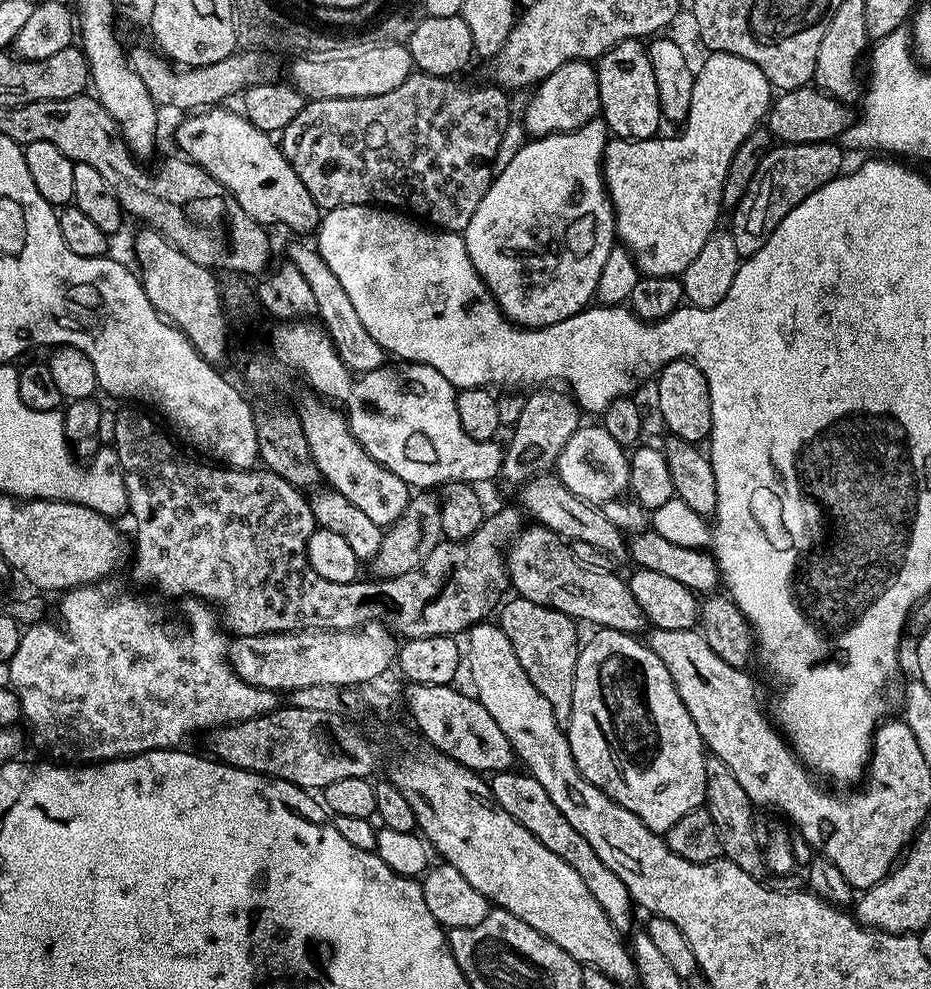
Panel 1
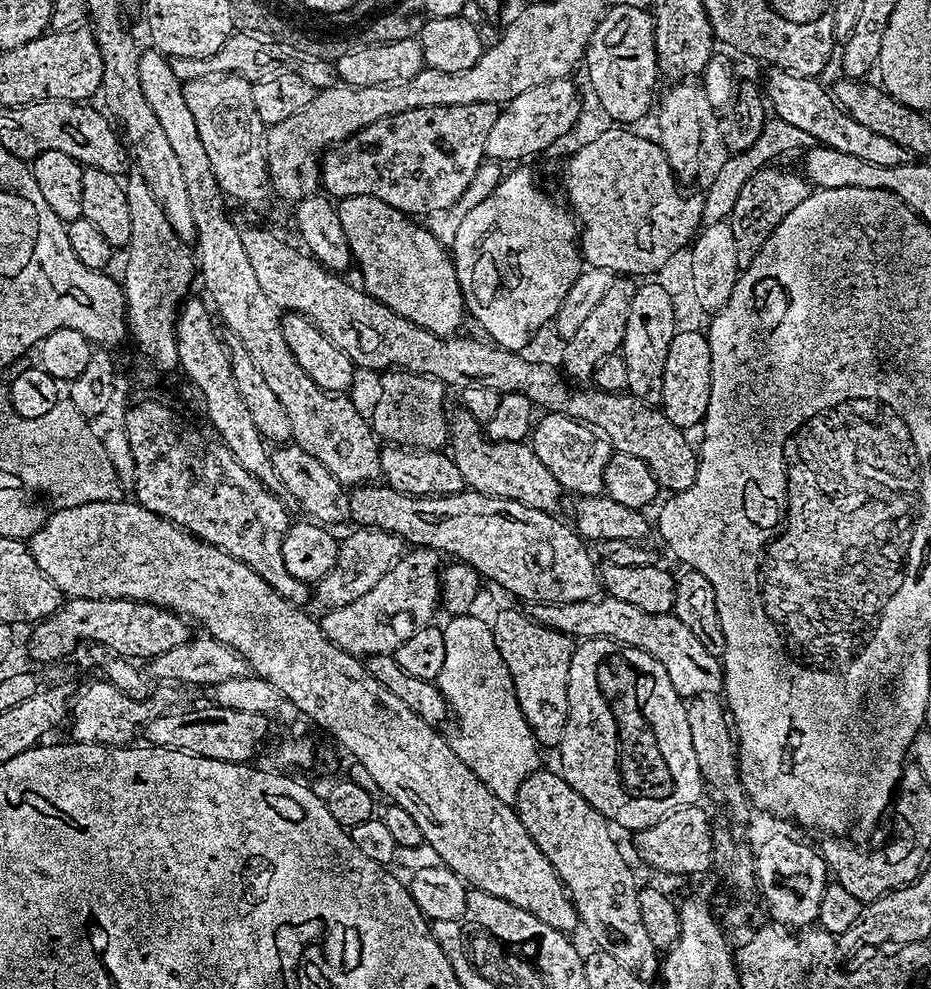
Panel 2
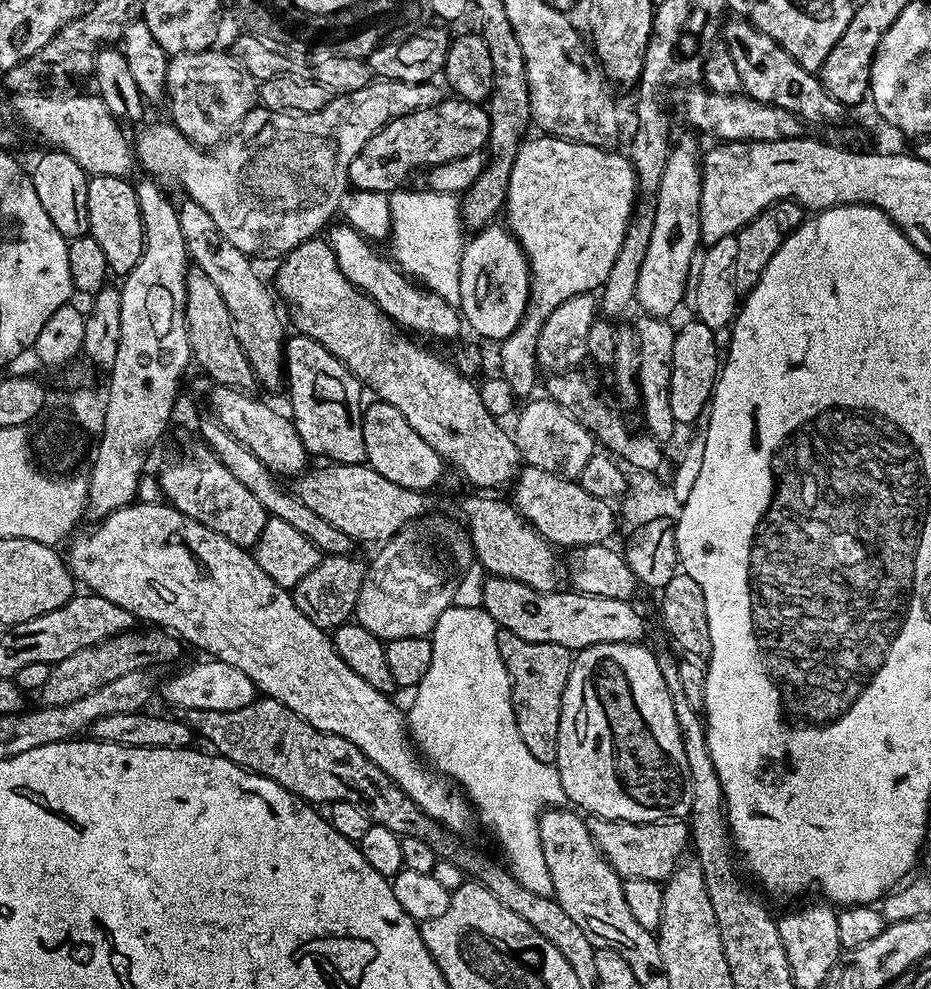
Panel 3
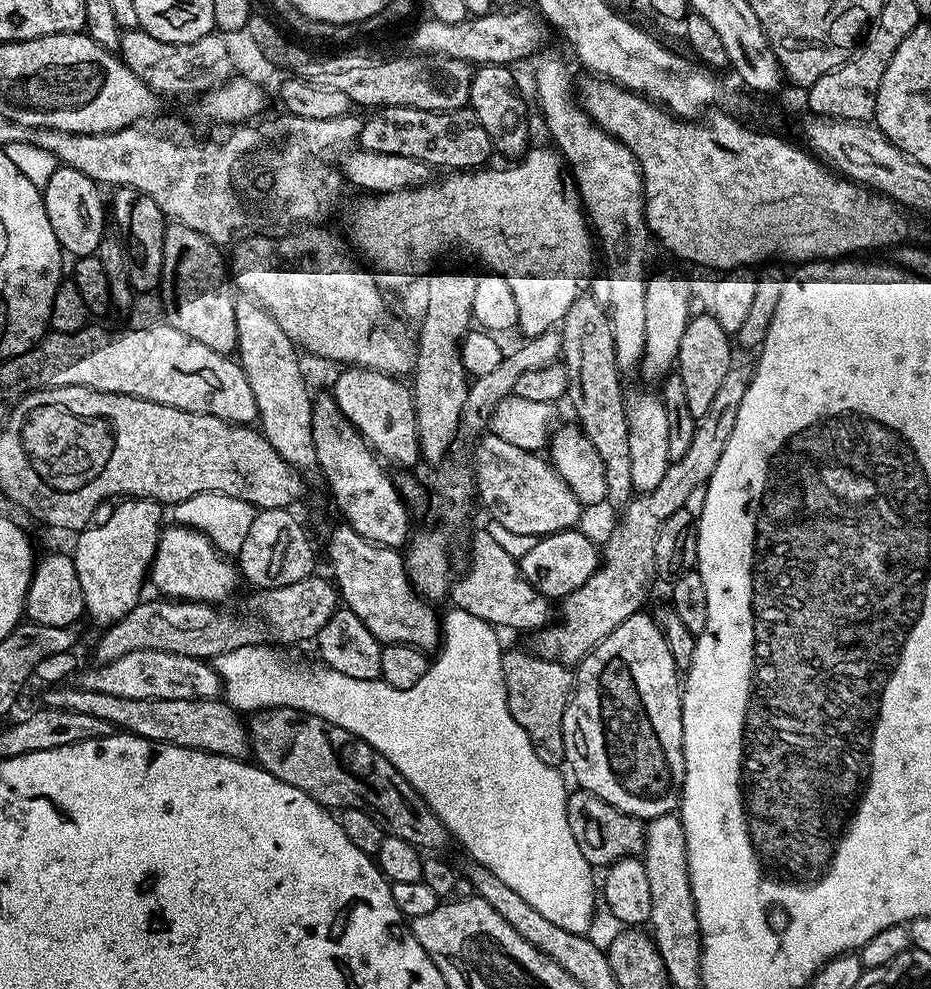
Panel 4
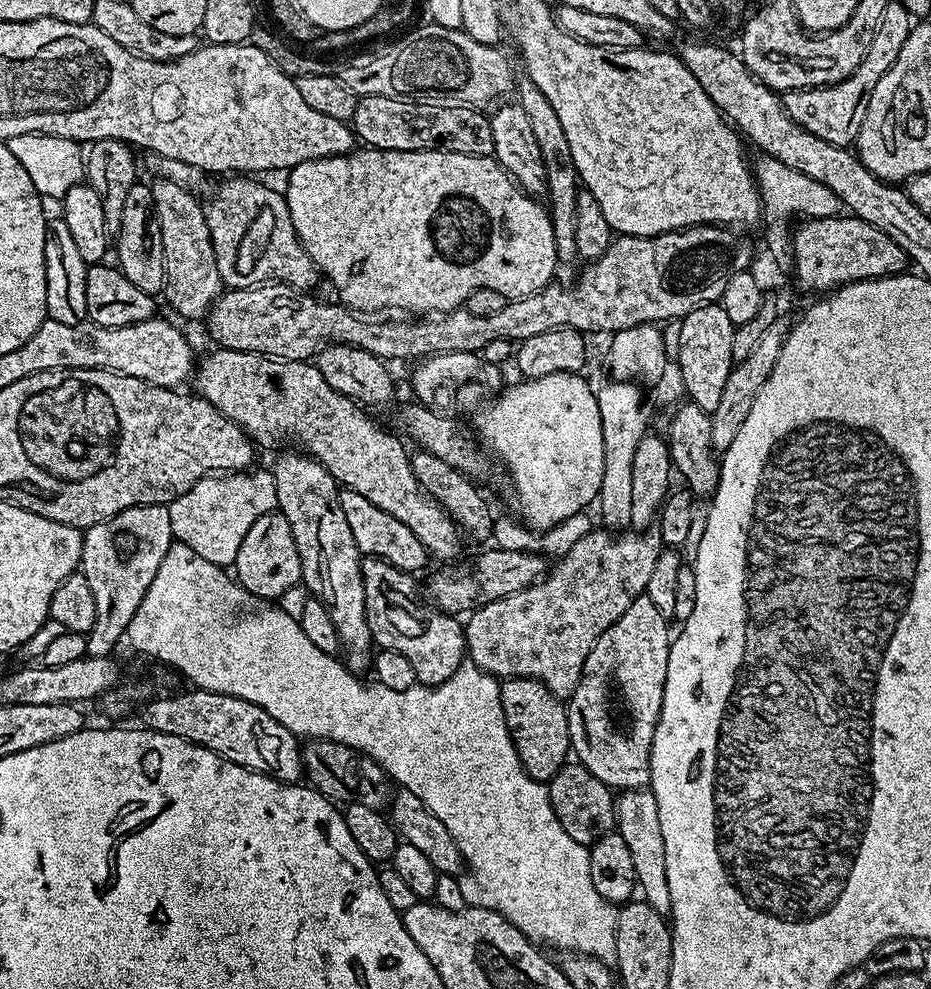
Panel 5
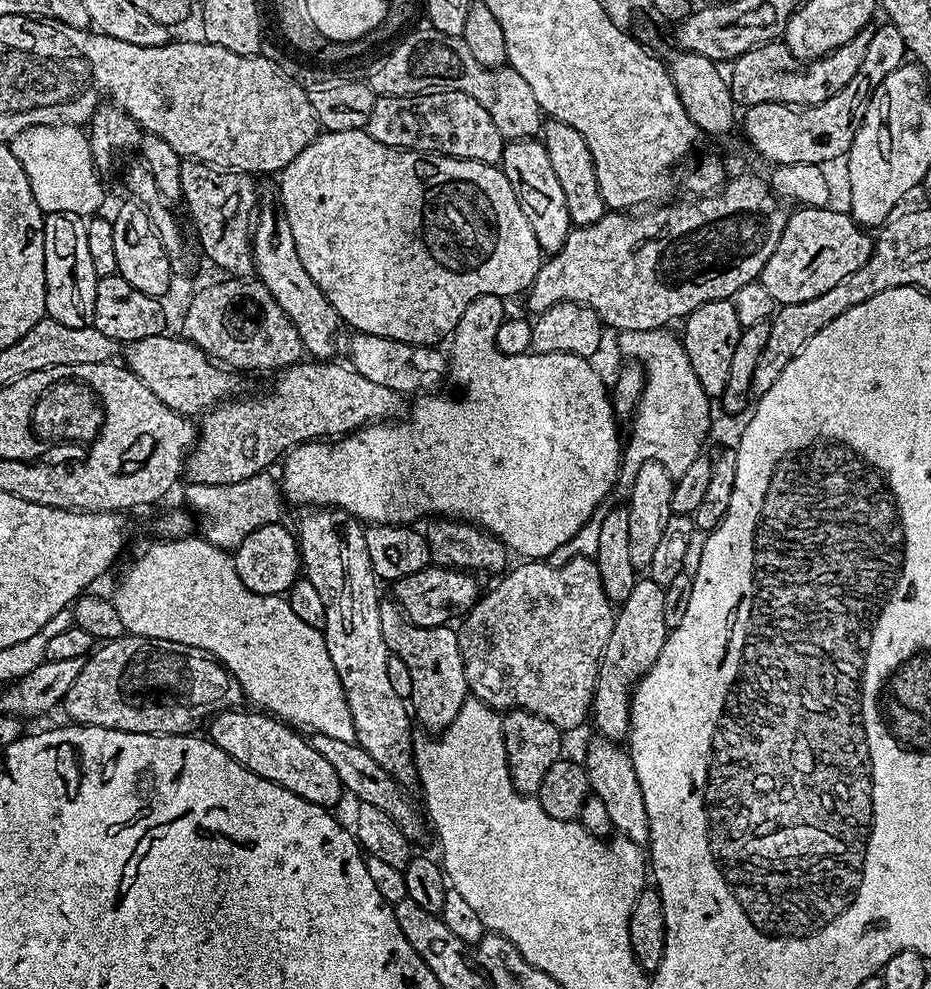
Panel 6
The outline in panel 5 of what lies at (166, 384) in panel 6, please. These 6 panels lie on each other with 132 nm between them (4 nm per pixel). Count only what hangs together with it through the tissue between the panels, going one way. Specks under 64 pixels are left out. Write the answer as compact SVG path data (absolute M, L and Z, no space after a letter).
M217 347L215 351L201 360L199 357L195 365L195 395L210 402L210 406L214 406L222 415L230 418L230 422L237 424L248 435L253 445L260 447L261 444L264 448L277 447L276 449L288 445L303 450L307 455L313 456L319 464L326 466L337 485L343 486L347 491L362 494L362 498L374 502L378 510L386 510L386 514L394 514L394 518L398 518L402 526L410 526L410 530L414 530L414 538L418 538L418 542L426 546L433 561L456 562L461 559L461 529L451 514L421 488L411 466L412 457L409 449L404 449L405 441L395 431L387 432L386 429L379 428L364 413L367 411L361 405L334 390L334 386L330 386L330 382L322 378L315 363L222 347Z

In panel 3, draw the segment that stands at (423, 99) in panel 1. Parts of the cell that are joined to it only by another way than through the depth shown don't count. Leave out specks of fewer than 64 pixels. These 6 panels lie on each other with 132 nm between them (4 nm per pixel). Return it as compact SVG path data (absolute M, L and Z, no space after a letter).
M459 98L441 99L440 103L414 114L392 120L366 142L366 146L350 162L348 183L361 192L381 191L380 184L400 186L415 168L427 170L463 156L481 151L488 143L491 128L489 109Z

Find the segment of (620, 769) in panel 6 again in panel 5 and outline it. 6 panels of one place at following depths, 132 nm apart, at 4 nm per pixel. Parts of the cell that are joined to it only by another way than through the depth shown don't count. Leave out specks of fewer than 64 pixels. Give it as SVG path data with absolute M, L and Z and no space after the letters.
M629 788L615 797L616 826L622 842L630 849L634 874L642 899L654 906L658 914L667 917L672 911L670 882L666 882L666 846L662 843L662 822L658 822L658 802L648 788Z

